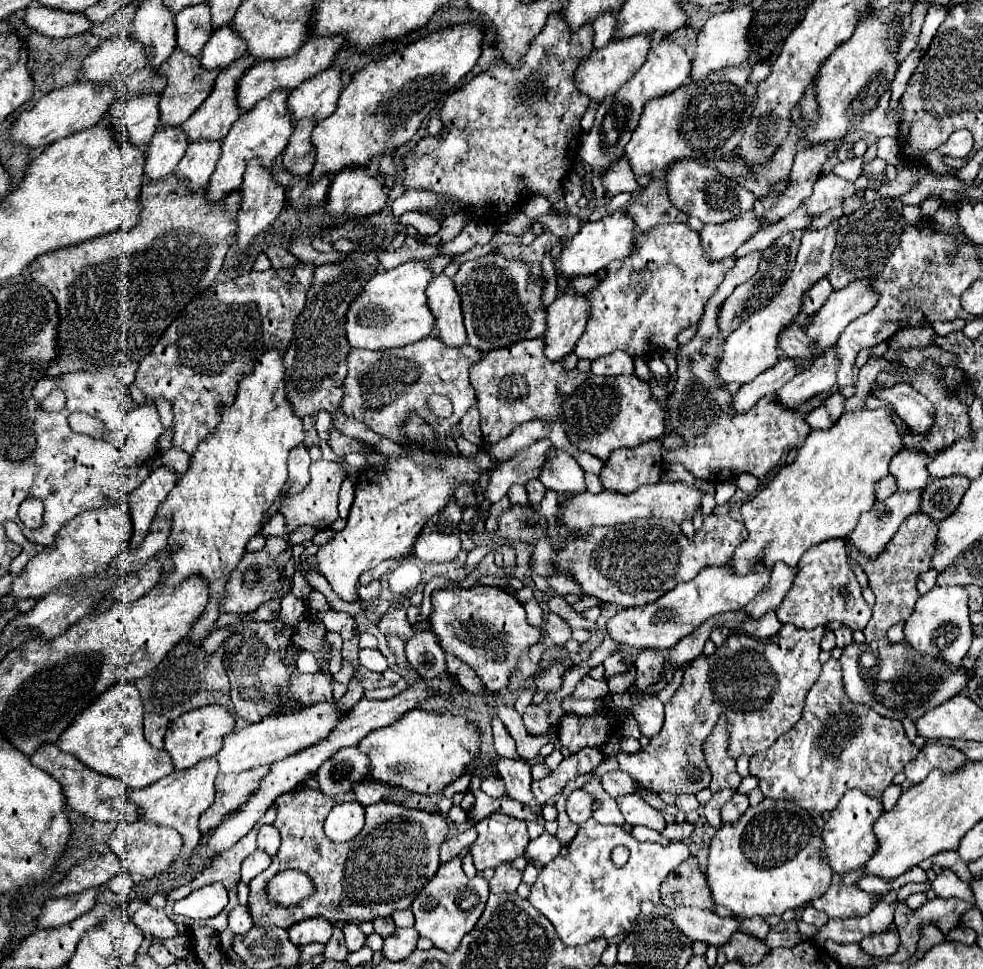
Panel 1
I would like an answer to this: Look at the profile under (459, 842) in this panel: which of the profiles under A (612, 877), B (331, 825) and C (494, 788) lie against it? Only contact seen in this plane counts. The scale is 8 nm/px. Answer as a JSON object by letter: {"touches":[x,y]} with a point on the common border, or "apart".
{"A":"apart","B":"apart","C":"apart"}

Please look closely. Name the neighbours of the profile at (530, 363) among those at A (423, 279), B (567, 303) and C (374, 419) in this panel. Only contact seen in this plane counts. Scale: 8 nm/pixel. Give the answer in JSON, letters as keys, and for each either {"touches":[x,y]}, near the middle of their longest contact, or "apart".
{"A":"apart","B":{"touches":[545,355]},"C":{"touches":[469,377]}}

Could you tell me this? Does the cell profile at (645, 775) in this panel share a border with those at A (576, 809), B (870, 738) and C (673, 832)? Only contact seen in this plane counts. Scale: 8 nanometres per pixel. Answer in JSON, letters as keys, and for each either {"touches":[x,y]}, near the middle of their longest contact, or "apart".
{"A":"apart","B":{"touches":[800,716]},"C":"apart"}

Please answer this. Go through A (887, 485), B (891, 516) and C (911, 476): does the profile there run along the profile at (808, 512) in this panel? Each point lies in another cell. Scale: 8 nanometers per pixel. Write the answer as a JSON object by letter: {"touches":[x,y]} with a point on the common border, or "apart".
{"A":{"touches":[875,488]},"B":{"touches":[859,519]},"C":{"touches":[890,460]}}

